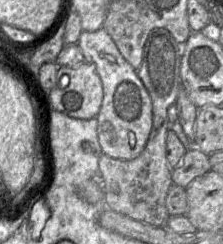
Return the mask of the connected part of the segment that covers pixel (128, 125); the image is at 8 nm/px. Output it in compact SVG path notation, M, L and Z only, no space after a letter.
M102 27L97 31L83 31L77 45L85 62L93 64L103 85L103 101L97 115L98 141L102 153L115 159L132 160L144 150L152 122L152 101L143 82L131 64L121 55L115 42Z

